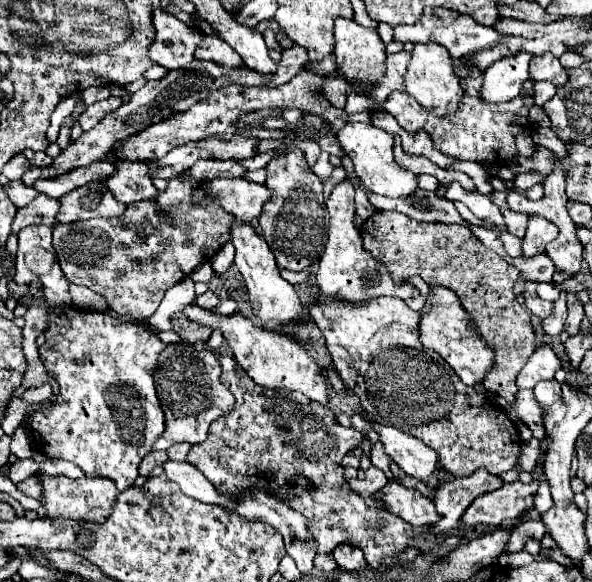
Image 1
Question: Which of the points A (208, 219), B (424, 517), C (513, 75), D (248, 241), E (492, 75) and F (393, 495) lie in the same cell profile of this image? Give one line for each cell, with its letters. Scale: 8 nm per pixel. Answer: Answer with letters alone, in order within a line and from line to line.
A
B F
C E
D

